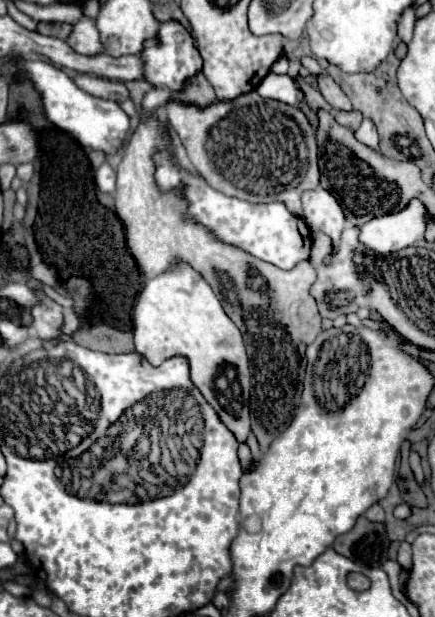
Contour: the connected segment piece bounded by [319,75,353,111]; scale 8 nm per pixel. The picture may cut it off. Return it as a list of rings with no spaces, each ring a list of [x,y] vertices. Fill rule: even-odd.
[[[329,75],[319,77],[319,89],[321,89],[321,95],[325,97],[325,101],[333,109],[337,109],[337,111],[353,111],[351,101],[347,99],[347,95],[341,91],[341,87]]]

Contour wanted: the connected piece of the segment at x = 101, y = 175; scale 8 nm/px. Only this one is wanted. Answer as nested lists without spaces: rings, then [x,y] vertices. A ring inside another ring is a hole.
[[[103,163],[99,169],[97,169],[97,175],[95,175],[95,181],[97,181],[97,187],[105,193],[113,193],[115,191],[115,171],[111,169],[109,163]]]

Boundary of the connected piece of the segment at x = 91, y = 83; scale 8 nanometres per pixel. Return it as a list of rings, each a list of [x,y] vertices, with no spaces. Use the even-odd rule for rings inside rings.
[[[77,75],[75,83],[89,95],[101,97],[101,99],[111,99],[117,103],[123,103],[129,99],[129,89],[121,81],[111,81],[105,77],[95,77],[95,75]]]

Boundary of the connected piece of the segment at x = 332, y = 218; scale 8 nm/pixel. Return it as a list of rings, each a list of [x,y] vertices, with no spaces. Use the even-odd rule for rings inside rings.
[[[323,187],[303,193],[303,219],[311,231],[323,231],[333,241],[339,239],[345,229],[345,213],[339,201]]]

